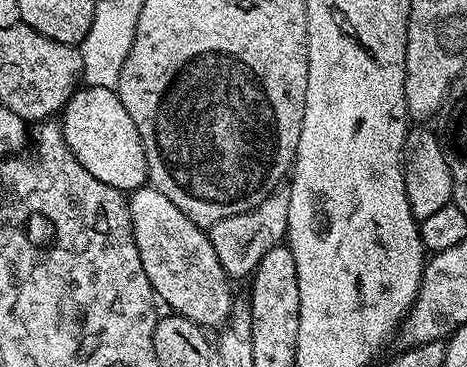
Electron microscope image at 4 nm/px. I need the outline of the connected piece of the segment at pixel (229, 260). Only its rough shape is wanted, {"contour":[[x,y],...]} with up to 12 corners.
{"contour":[[280,187],[241,215],[210,226],[228,277],[250,278],[286,238],[289,192]]}

